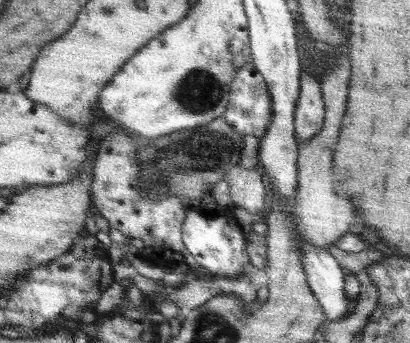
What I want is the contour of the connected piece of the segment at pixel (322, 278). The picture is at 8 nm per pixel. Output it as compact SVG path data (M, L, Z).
M303 243L302 264L313 293L320 300L325 319L335 322L352 313L353 304L346 292L346 277L336 258L326 250Z

